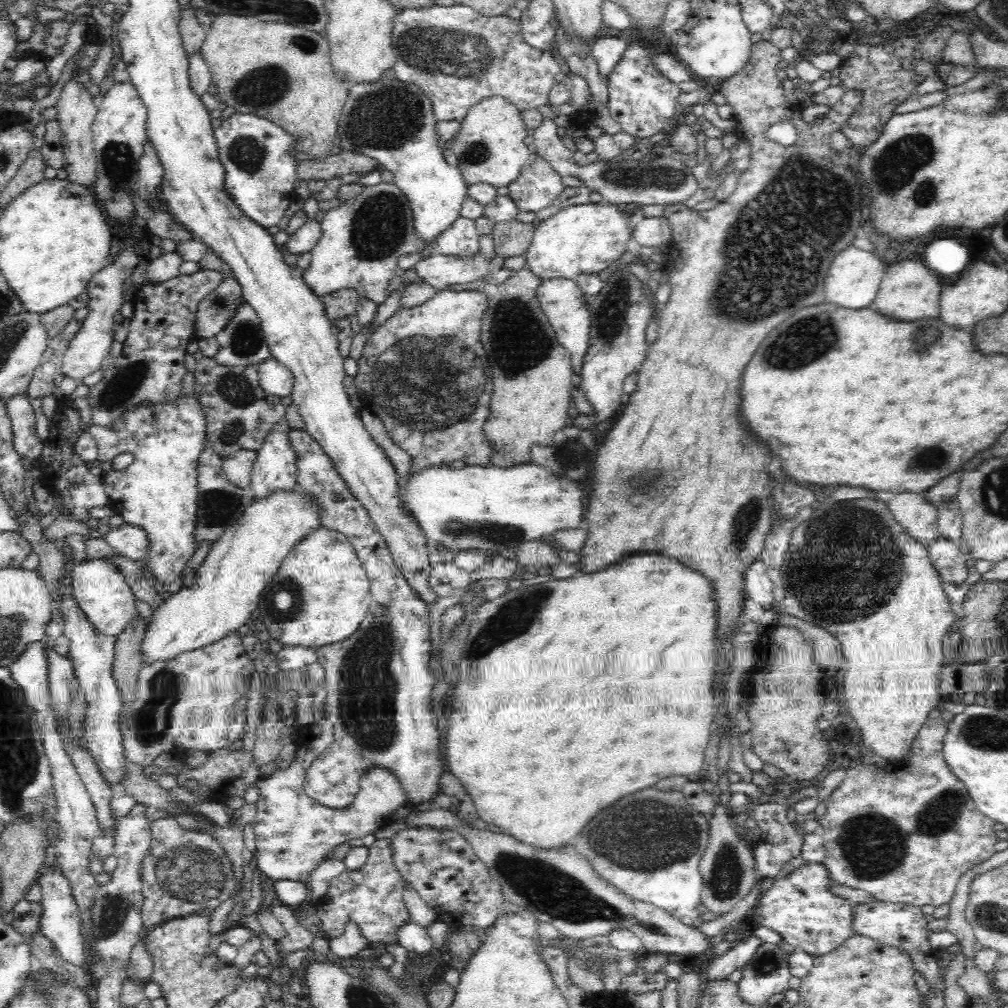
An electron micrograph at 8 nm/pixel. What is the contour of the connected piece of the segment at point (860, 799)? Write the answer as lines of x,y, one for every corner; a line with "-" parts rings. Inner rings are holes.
936,708
928,714
926,722
920,728
914,742
912,742
909,757
906,760
896,760
887,768
878,768
877,765
865,765
864,761
846,769
844,778
838,788
831,795
827,804
827,812
820,818
820,832
825,841
825,858
823,866
828,871
830,881
835,885
844,885
850,889
866,890
874,898
884,902
904,903
912,906
922,907
924,904
932,904
934,907
942,906
951,902
960,878
978,864
985,862
995,854
995,844
999,842
997,834
993,831
994,823
984,817
974,805
970,798
968,789
956,774
952,773
950,765
944,759
944,740
948,730
949,722
944,720
941,708

